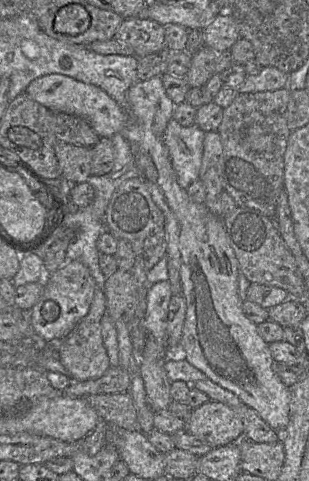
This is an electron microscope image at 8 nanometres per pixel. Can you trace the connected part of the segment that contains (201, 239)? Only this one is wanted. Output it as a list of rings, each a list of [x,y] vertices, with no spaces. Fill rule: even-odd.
[[[48,74],[33,80],[24,93],[53,111],[86,119],[100,138],[111,138],[114,134],[120,133],[128,141],[135,164],[140,171],[140,178],[164,214],[166,256],[175,262],[180,274],[182,294],[186,302],[186,317],[178,355],[202,371],[214,383],[234,393],[243,403],[254,409],[272,429],[282,432],[289,423],[290,390],[274,371],[274,359],[269,344],[259,334],[257,325],[243,312],[243,301],[238,293],[239,263],[230,245],[223,218],[210,212],[204,203],[193,202],[187,191],[177,182],[168,149],[163,141],[164,132],[174,116],[176,105],[164,89],[162,76],[136,82],[127,93],[127,109],[123,109],[98,86],[60,74]]]

